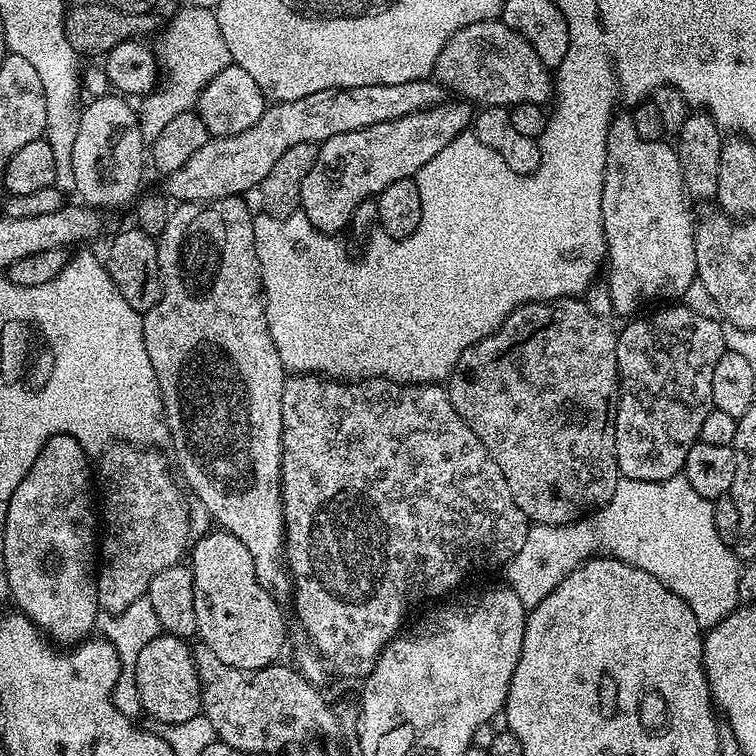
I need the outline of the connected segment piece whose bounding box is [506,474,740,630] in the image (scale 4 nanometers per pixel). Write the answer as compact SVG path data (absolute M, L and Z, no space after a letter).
M683 474L663 482L621 478L618 490L614 490L614 498L603 508L597 508L571 524L532 524L526 542L522 542L522 550L518 550L506 566L507 587L518 594L518 602L522 602L525 610L531 610L585 560L599 556L621 560L638 570L646 570L646 574L654 574L662 586L685 600L690 610L694 610L694 618L698 618L701 629L707 630L735 611L740 600L740 562L728 543L718 538L712 507L713 501L702 498Z

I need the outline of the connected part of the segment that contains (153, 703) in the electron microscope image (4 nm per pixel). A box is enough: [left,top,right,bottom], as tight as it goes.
[136,634,201,726]

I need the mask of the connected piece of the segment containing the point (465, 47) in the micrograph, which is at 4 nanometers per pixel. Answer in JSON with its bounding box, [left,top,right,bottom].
[434,20,554,106]

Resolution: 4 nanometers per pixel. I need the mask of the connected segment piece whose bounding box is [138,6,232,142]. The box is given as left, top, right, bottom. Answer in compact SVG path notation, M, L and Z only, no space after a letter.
M181 6L173 14L168 29L162 32L159 33L160 41L154 44L156 63L162 73L162 87L143 97L141 104L144 105L138 108L140 132L148 142L156 140L163 127L173 118L178 118L178 114L193 111L201 90L208 85L210 78L232 63L230 50L226 50L226 38L222 38L218 18L211 8Z

